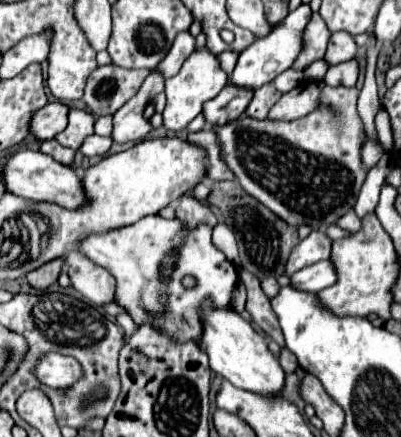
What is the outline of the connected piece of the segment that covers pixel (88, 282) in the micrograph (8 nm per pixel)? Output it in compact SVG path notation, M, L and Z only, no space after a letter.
M71 250L67 254L67 264L69 264L71 284L79 294L83 294L95 304L113 302L115 278L105 268L91 262L79 250Z

